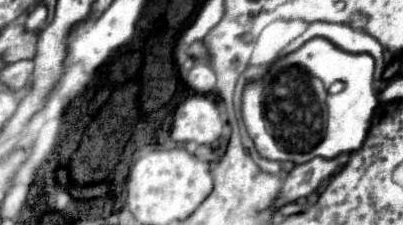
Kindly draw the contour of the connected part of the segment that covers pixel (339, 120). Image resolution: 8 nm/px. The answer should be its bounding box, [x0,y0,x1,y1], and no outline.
[283,37,379,163]

